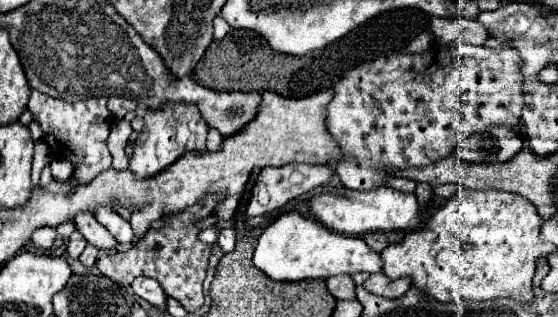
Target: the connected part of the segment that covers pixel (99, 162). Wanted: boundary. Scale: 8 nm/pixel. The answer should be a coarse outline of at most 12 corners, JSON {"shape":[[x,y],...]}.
{"shape":[[32,90],[52,156],[92,180],[112,166],[106,96],[72,104]]}

